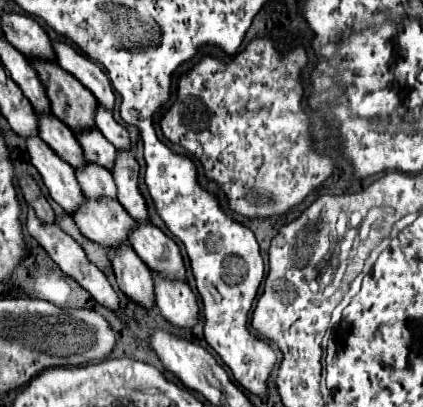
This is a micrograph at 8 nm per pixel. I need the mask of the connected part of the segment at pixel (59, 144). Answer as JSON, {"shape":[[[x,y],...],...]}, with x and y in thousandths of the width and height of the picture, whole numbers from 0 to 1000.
{"shape":[[[90,280],[90,290],[95,290],[95,339],[109,354],[118,354],[118,364],[128,364],[128,373],[137,373],[147,393],[170,403],[170,413],[184,413],[184,403],[194,403],[194,393],[203,388],[194,383],[194,364],[184,364],[184,344],[175,344],[170,319],[156,314],[132,285]]]}

